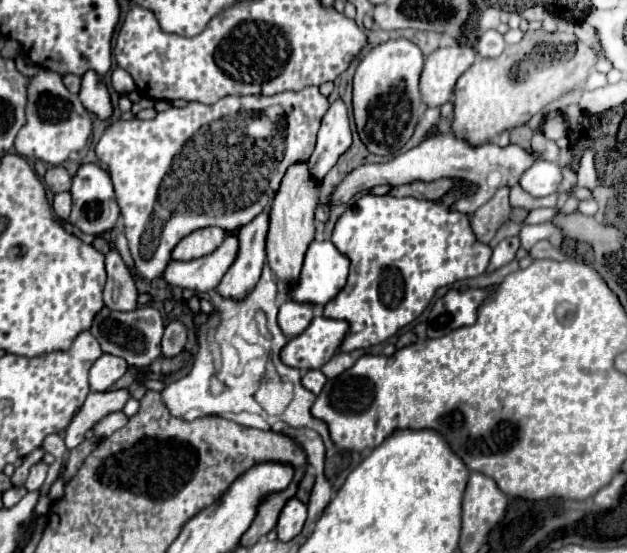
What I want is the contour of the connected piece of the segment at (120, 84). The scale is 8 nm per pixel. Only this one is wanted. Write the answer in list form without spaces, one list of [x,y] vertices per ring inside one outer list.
[[[114,69],[111,75],[111,85],[117,93],[130,92],[136,89],[136,85],[130,73],[124,69]]]

